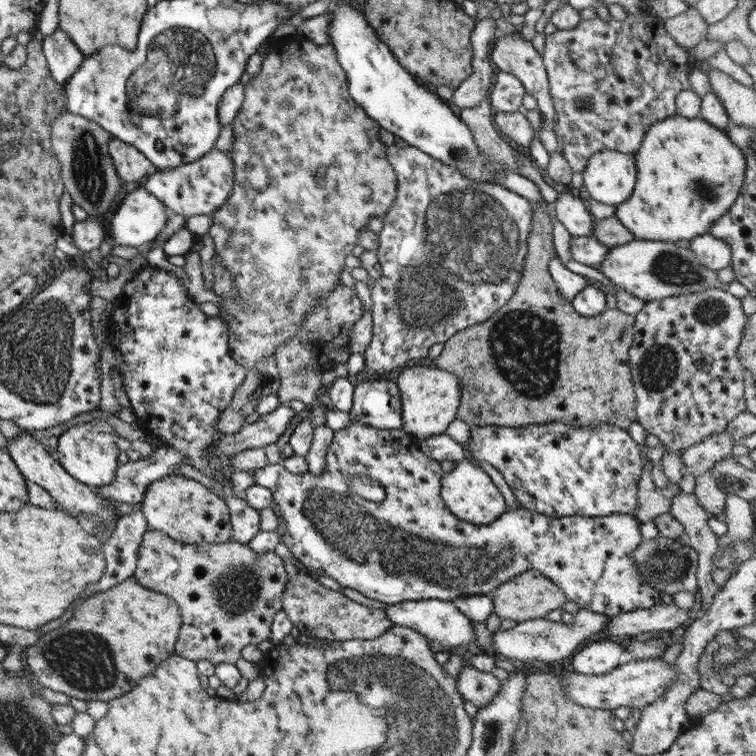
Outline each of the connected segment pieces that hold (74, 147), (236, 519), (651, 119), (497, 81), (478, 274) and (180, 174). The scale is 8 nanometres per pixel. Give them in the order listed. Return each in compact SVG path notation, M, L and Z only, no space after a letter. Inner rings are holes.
M69 112L55 121L50 135L50 146L60 164L64 191L89 217L107 215L108 207L120 190L121 181L108 153L109 139L110 134L97 123Z
M225 494L224 503L230 514L231 540L246 544L259 532L259 513L243 497Z
M626 13L623 20L615 20L613 17L607 20L601 20L599 17L594 17L589 20L579 20L575 27L565 30L557 29L555 32L544 36L543 53L541 54L542 63L548 78L549 84L549 98L551 98L551 104L553 110L555 110L555 125L553 125L553 134L555 135L556 142L559 144L558 152L567 160L572 172L581 172L589 157L601 150L613 150L622 152L625 155L633 154L639 145L645 131L658 120L663 120L669 116L676 114L675 112L675 96L681 92L681 90L689 89L689 72L693 68L699 67L699 63L695 62L695 59L689 55L689 48L677 45L671 36L667 34L667 31L663 28L663 19L660 17L652 16L651 14L643 15L631 15Z
M499 71L494 74L492 85L488 102L493 114L520 110L523 95L526 92L519 79L512 74Z
M390 145L385 149L385 158L389 166L393 168L396 179L396 196L392 204L386 211L383 218L383 227L377 235L378 246L374 251L381 268L379 277L375 281L369 282L371 298L371 319L372 337L369 345L363 351L363 366L374 377L385 372L391 372L395 368L401 368L409 360L426 361L427 351L433 344L444 343L448 338L465 328L480 324L488 320L494 312L497 312L509 299L512 298L517 285L519 284L525 258L527 255L527 244L529 232L532 228L532 204L521 198L519 194L514 194L499 186L499 184L478 184L468 180L463 173L459 173L453 165L445 165L439 159L433 159L427 153L406 145L399 147Z
M213 148L195 162L167 170L153 169L140 185L148 194L159 199L163 207L187 219L193 215L211 216L216 212L230 198L233 180L231 159L225 152Z

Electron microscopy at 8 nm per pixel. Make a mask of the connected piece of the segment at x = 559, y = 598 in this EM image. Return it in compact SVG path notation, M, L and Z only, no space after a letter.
M535 569L521 572L513 578L501 582L488 596L493 601L493 613L500 620L514 620L516 623L545 617L548 612L559 609L567 602L565 594L553 583L553 580L548 579L543 573Z

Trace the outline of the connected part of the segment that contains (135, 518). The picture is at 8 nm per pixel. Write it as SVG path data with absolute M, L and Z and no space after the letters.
M135 507L129 514L118 517L117 524L109 537L101 542L100 551L106 562L103 575L99 580L85 586L85 590L79 592L75 602L93 592L104 592L131 577L137 562L137 548L141 536L147 530L149 528L139 507Z

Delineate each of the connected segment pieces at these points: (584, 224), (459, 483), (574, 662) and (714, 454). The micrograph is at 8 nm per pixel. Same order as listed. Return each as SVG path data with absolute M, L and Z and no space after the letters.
M571 192L558 194L552 203L552 208L557 221L565 227L570 236L583 236L591 234L593 220L585 211L583 202Z
M463 459L455 462L455 468L441 478L439 494L447 510L459 520L476 525L486 525L497 520L505 508L503 497L493 485L491 478L479 466Z
M590 639L571 658L571 668L588 676L606 674L619 665L621 652L621 646L614 639Z
M723 430L687 447L680 454L680 460L684 466L684 475L693 476L696 479L703 472L711 470L715 462L719 462L719 460L730 455L733 445L729 433Z

